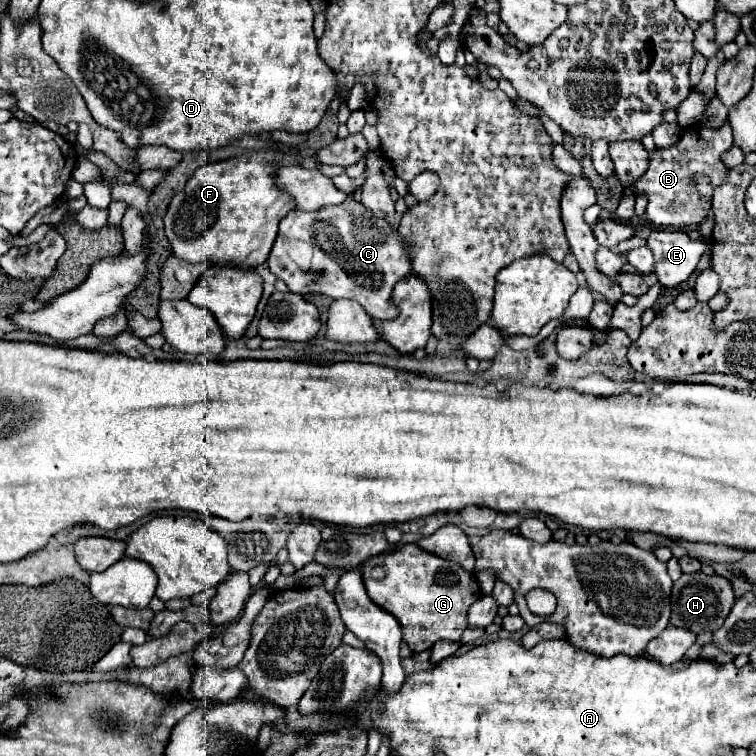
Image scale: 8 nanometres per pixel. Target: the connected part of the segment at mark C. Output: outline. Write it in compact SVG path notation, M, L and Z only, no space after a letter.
M351 194L343 204L321 208L319 212L299 212L291 210L279 224L279 234L273 244L273 250L269 254L269 270L281 278L287 288L295 294L325 294L335 300L347 298L359 302L373 318L377 320L393 320L399 316L399 308L395 308L395 302L391 300L393 286L405 278L411 272L411 246L399 236L399 230L395 230L385 220L379 220L369 224L365 220L365 208L361 202L357 202Z

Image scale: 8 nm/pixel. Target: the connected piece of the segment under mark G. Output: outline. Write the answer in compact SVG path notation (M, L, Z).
M401 544L391 552L367 558L361 566L369 598L393 614L403 626L403 640L413 652L429 650L437 640L457 642L467 630L467 610L479 600L481 588L473 572L441 556L429 554L417 544Z

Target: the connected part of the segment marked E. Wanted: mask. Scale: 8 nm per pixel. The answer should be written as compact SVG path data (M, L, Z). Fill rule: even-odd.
M653 230L647 246L655 252L655 274L665 288L679 286L697 268L701 256L707 252L707 238L691 240L679 230Z

